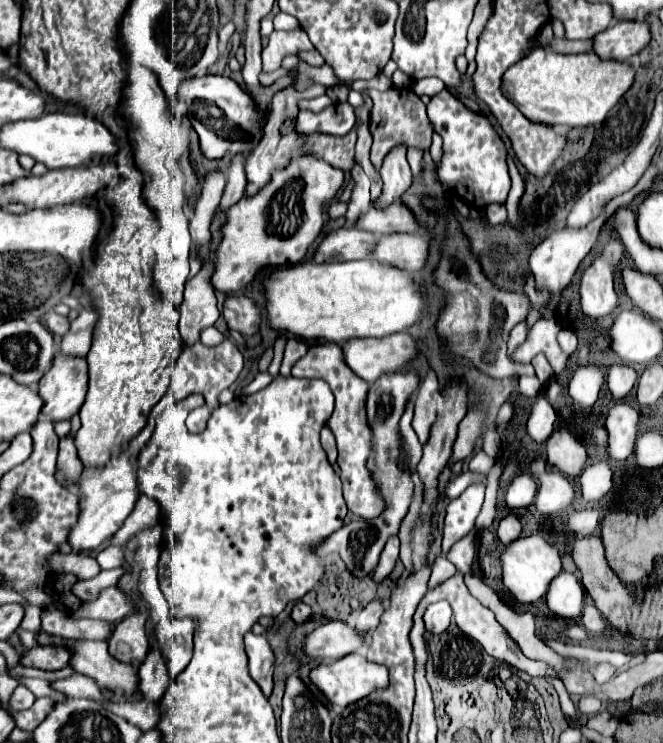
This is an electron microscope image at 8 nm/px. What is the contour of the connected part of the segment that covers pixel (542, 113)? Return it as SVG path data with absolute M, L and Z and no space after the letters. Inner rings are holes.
M538 47L504 73L502 89L530 121L548 127L586 127L604 121L612 105L618 103L632 81L634 69L628 63L602 61L596 53L560 55Z

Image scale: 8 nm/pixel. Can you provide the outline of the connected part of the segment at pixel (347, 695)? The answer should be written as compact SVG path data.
M350 653L346 657L340 657L330 663L320 663L310 671L312 685L332 703L346 707L350 703L356 703L358 699L370 695L374 689L384 689L388 685L388 669L384 665L368 663L360 653Z

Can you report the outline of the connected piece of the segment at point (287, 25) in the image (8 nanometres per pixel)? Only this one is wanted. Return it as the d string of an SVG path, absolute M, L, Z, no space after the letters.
M280 12L274 17L273 26L275 30L292 30L300 27L295 17L284 12Z

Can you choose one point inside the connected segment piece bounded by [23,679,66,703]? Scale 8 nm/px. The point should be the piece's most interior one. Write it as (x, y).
(39, 687)

